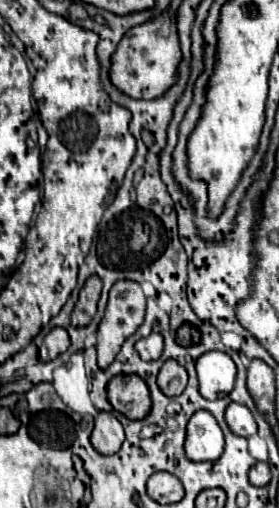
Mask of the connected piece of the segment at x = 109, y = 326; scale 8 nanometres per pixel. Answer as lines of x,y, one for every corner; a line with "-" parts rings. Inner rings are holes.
120,280
112,286
110,290
110,298
108,298
108,306
104,312
104,318
98,326
98,366
104,370
112,364
112,360
116,358
116,354
120,352
122,342
136,332
136,328
142,324
144,320
144,312
146,312
146,296
142,292
142,286
138,282
132,280

